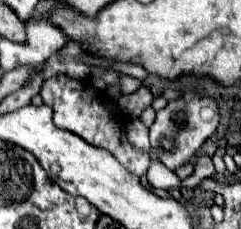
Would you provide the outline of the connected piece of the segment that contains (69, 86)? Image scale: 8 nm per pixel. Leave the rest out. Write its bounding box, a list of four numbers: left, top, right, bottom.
[40,74,150,176]

